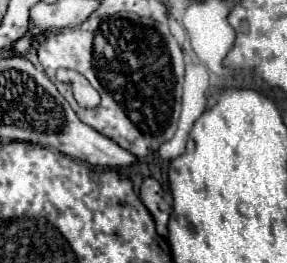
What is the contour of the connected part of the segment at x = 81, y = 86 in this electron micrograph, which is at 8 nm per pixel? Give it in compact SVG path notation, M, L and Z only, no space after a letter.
M59 69L57 71L57 79L67 83L67 85L71 85L73 95L75 95L75 99L77 99L77 103L81 107L95 107L95 105L99 105L99 99L101 99L99 93L89 85L89 81L83 75L79 75L75 71L69 71L69 69Z

